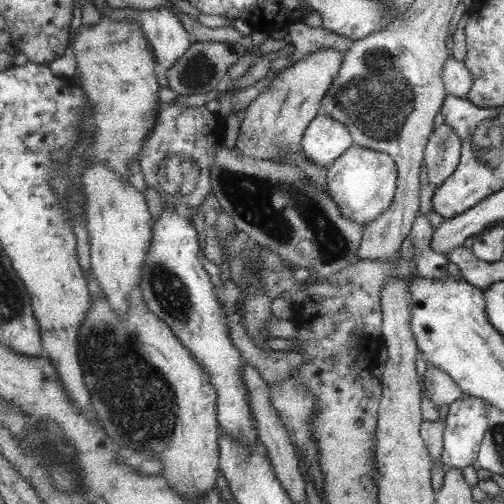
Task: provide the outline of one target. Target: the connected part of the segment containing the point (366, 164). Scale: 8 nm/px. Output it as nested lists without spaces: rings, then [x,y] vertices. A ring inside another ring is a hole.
[[[353,144],[327,170],[327,194],[340,209],[340,214],[351,222],[364,226],[392,204],[392,198],[396,194],[398,170],[390,155]]]

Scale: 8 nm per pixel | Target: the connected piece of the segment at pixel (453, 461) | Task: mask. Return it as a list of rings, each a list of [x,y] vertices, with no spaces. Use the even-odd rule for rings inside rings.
[[[473,397],[458,399],[449,404],[443,412],[444,428],[442,432],[443,446],[440,463],[449,469],[462,470],[471,466],[477,459],[481,441],[484,440],[485,429],[488,428],[489,414],[484,410],[484,404]]]

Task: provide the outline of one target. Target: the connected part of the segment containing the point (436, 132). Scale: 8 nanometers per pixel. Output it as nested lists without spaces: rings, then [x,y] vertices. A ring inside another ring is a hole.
[[[447,124],[434,128],[429,144],[425,145],[425,170],[428,181],[435,188],[453,174],[459,160],[460,148],[459,137]]]

